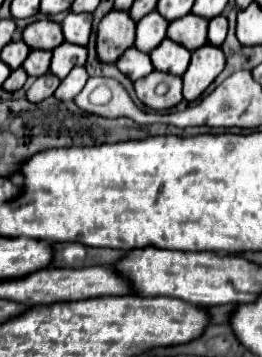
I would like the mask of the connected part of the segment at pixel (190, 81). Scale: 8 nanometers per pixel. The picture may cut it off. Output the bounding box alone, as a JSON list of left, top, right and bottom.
[182,45,226,101]

